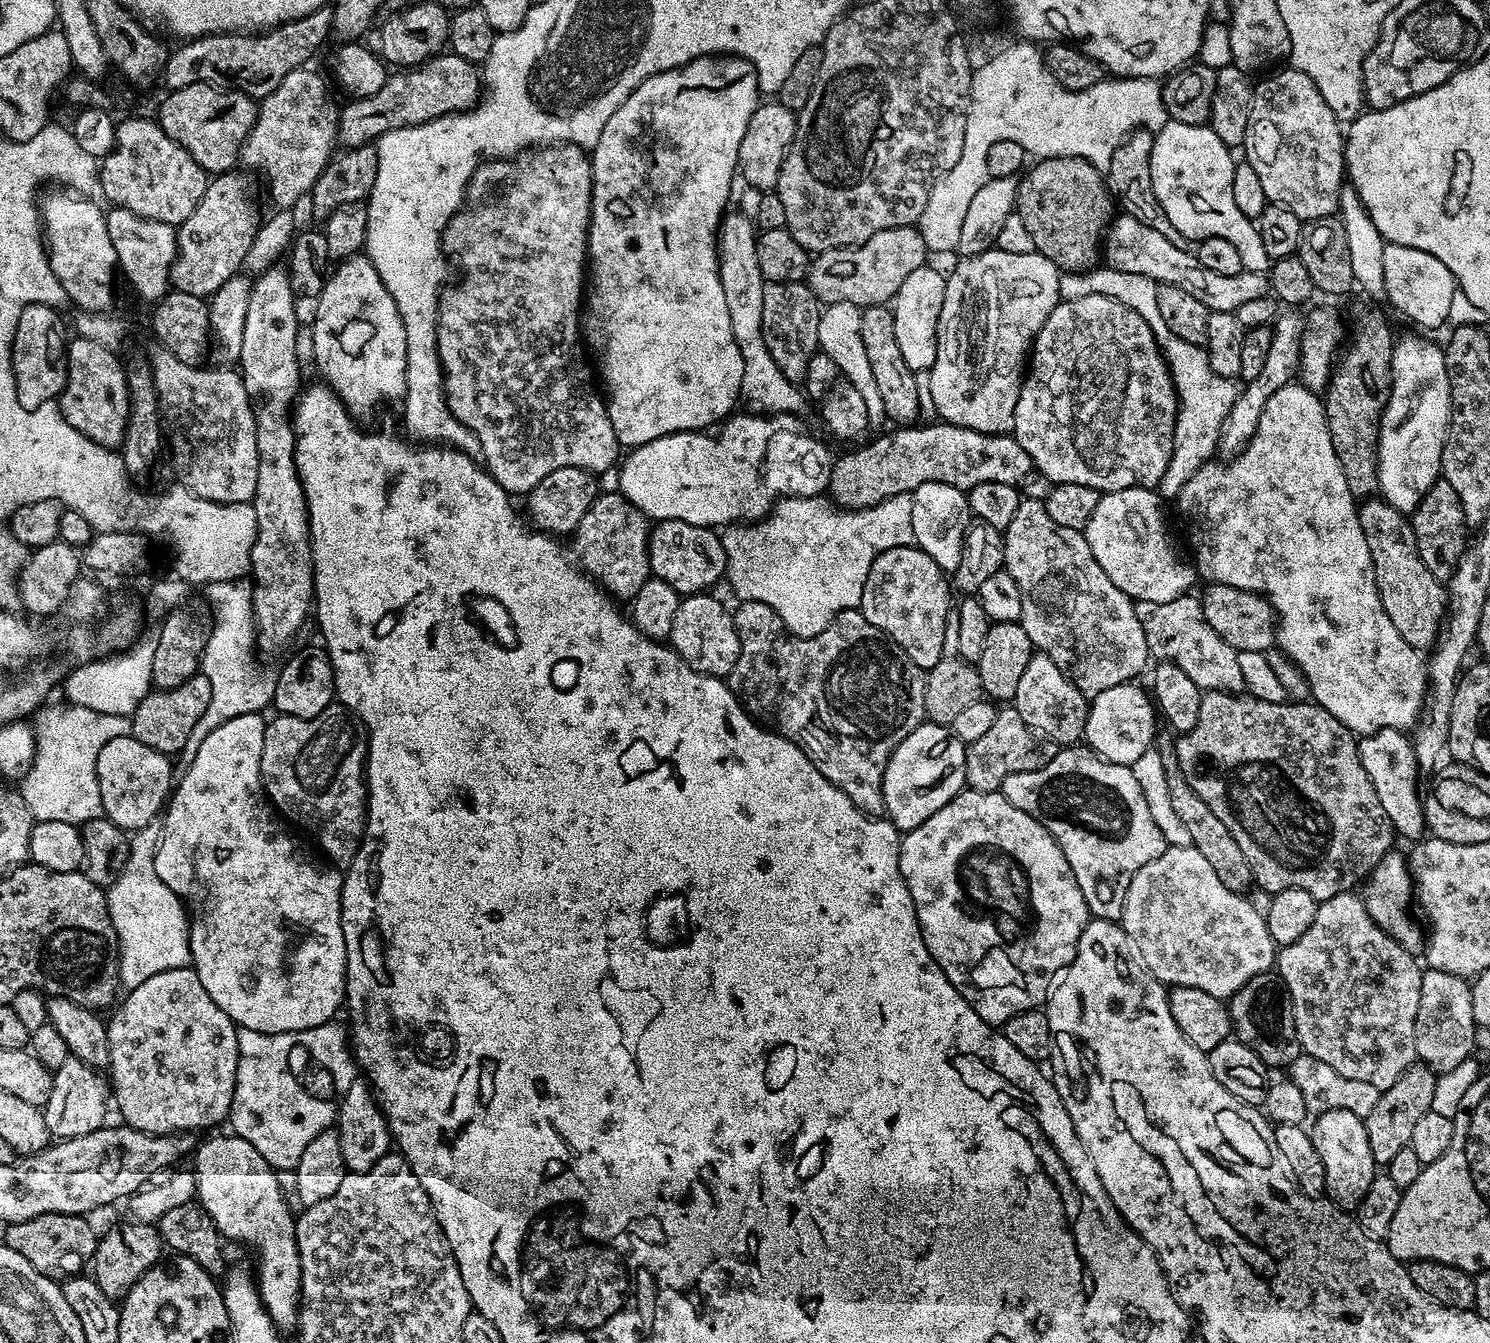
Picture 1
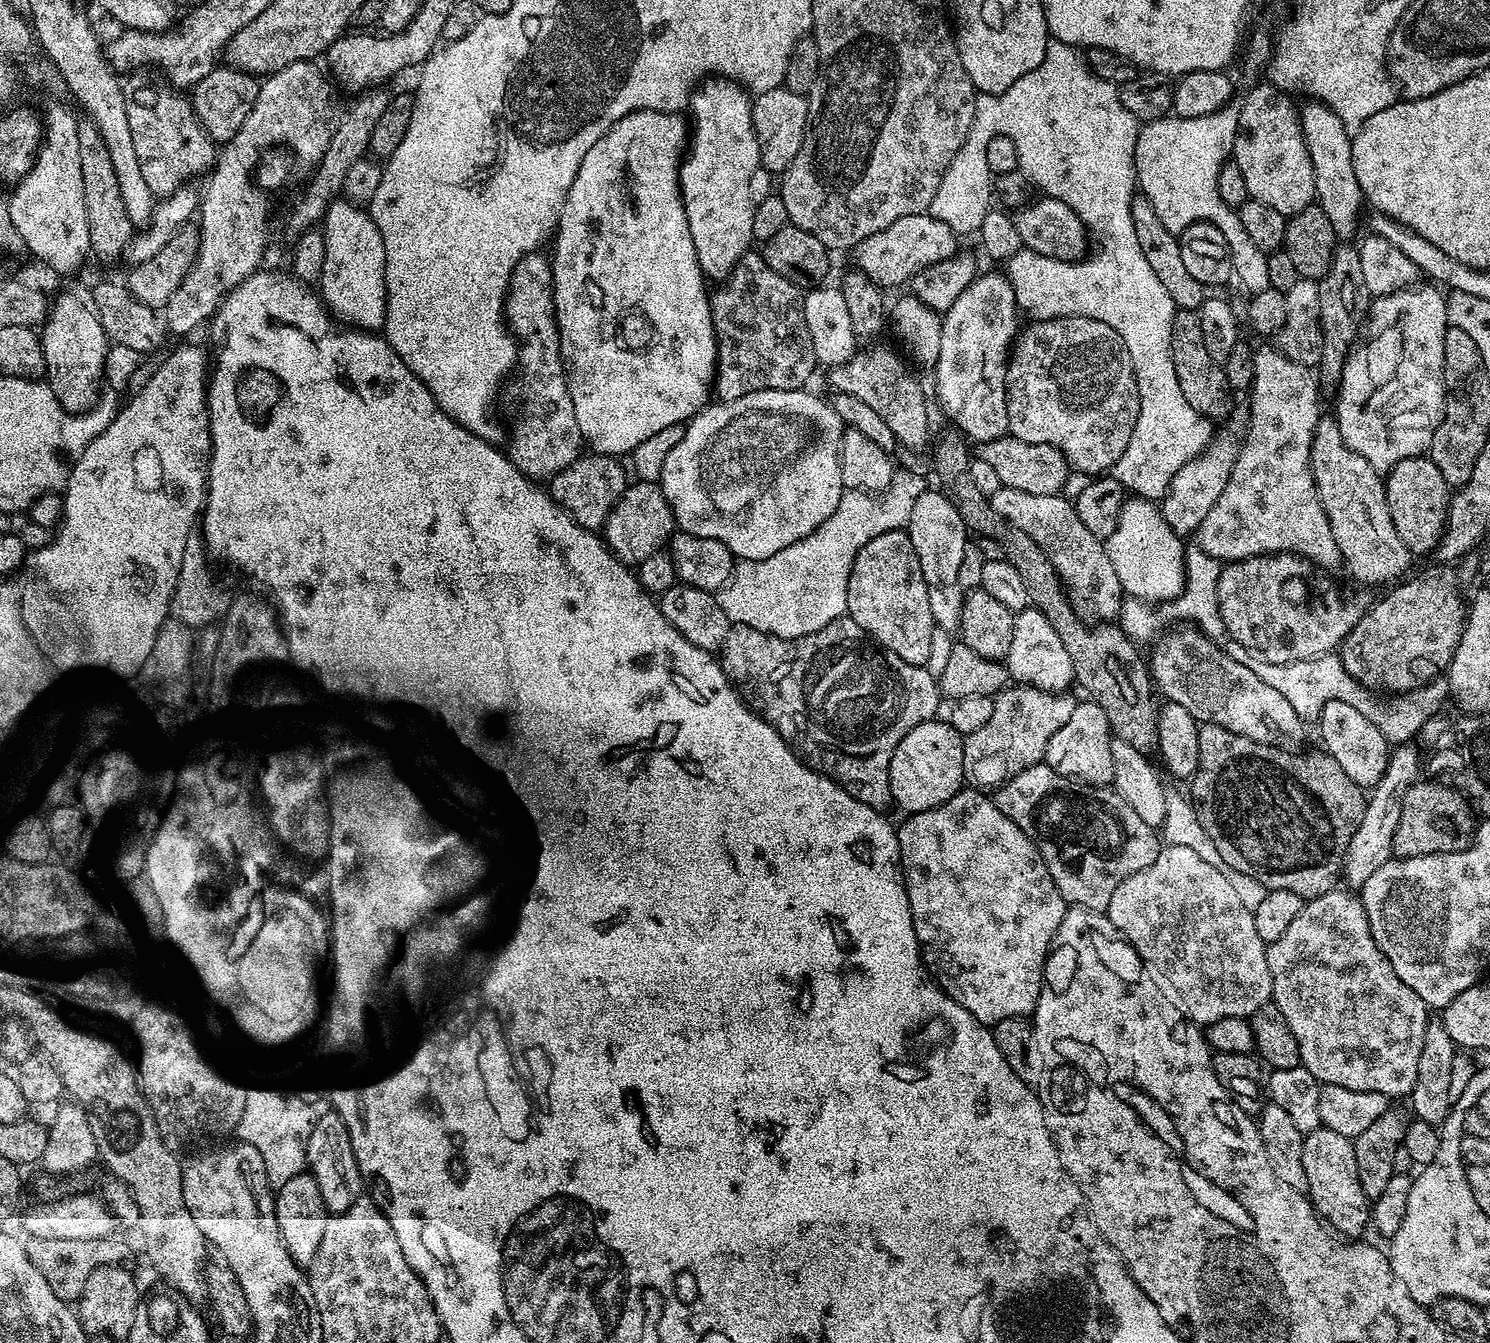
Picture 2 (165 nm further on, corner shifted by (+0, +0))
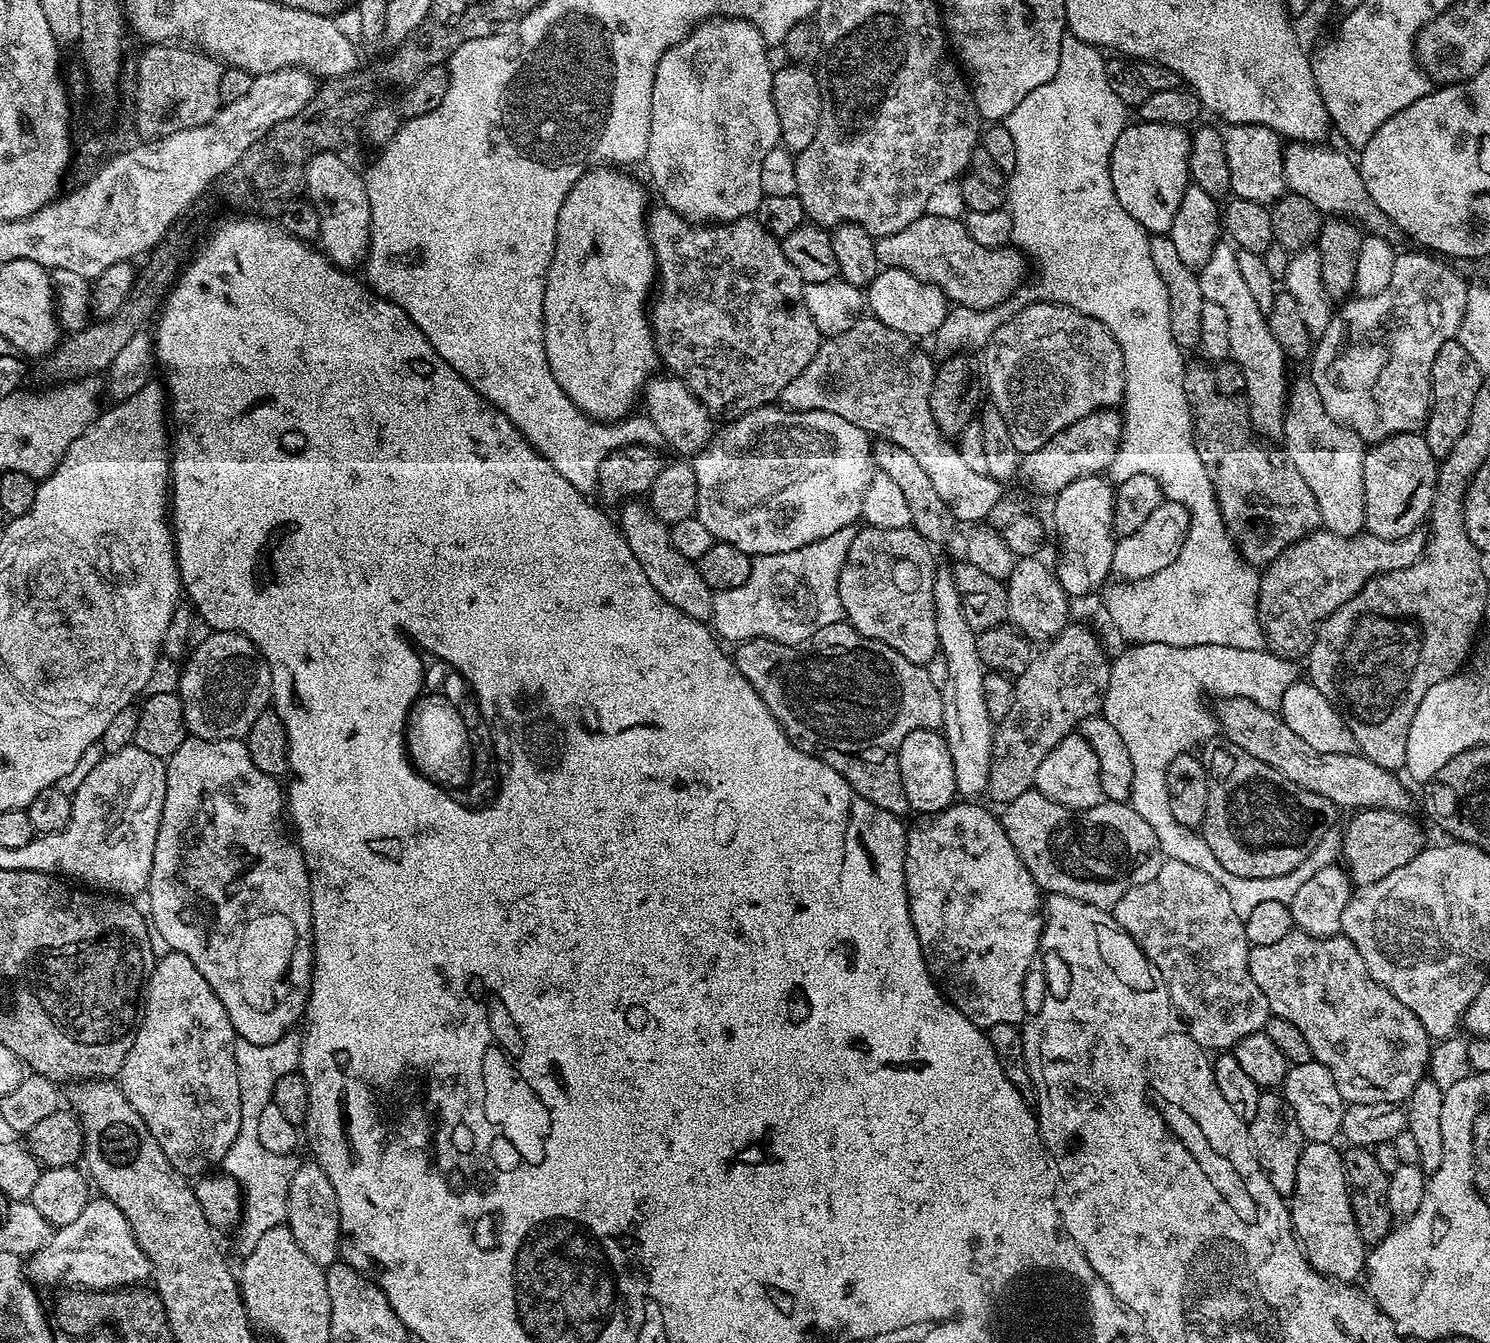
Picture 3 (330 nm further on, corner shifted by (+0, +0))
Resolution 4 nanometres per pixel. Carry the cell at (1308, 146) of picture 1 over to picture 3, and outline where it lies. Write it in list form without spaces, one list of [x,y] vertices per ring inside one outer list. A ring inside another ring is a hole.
[[[1233,124],[1223,133],[1227,165],[1230,166],[1231,195],[1238,200],[1273,205],[1285,195],[1285,141],[1274,130],[1257,124]]]

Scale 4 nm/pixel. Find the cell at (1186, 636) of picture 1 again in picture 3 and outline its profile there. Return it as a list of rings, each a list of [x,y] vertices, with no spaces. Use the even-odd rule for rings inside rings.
[[[1229,697],[1221,701],[1216,709],[1218,728],[1222,731],[1223,739],[1234,746],[1242,746],[1246,754],[1254,754],[1258,762],[1266,762],[1266,766],[1274,766],[1278,774],[1290,778],[1302,790],[1310,790],[1314,794],[1322,794],[1337,809],[1352,808],[1389,808],[1395,812],[1407,813],[1412,804],[1412,796],[1408,793],[1409,785],[1403,779],[1399,780],[1396,772],[1386,770],[1370,762],[1359,754],[1322,754],[1310,750],[1284,719],[1273,709],[1263,708],[1252,700],[1240,697]]]

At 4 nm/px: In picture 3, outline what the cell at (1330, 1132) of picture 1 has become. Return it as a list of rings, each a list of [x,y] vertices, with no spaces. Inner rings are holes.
[[[1332,1142],[1305,1143],[1298,1158],[1298,1178],[1290,1197],[1292,1231],[1315,1272],[1337,1282],[1356,1282],[1359,1281],[1356,1280],[1359,1276],[1361,1279],[1366,1268],[1366,1245],[1358,1234],[1358,1222],[1354,1222],[1354,1210],[1350,1206],[1350,1194],[1344,1173],[1344,1158],[1341,1149],[1336,1149],[1336,1146]]]

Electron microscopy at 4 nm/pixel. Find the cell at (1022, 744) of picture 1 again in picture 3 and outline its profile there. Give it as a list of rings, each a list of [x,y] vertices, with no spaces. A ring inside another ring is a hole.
[[[1069,623],[1047,645],[1045,652],[1037,651],[1032,657],[1030,666],[1026,666],[1024,673],[1015,677],[1014,702],[1010,706],[1010,714],[1002,718],[992,733],[992,757],[988,767],[987,795],[993,796],[1000,806],[1009,804],[1018,794],[1033,791],[1035,775],[1042,760],[1064,738],[1075,733],[1086,718],[1097,715],[1103,706],[1103,698],[1110,682],[1112,665],[1110,656],[1104,653],[1100,640],[1084,624]]]

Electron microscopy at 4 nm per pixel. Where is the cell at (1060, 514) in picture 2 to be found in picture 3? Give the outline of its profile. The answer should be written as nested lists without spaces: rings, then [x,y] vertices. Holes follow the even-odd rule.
[[[861,318],[854,322],[850,330],[840,333],[837,336],[827,337],[821,343],[818,354],[810,362],[810,366],[806,366],[806,370],[802,370],[802,374],[798,374],[798,378],[794,378],[794,382],[790,382],[790,386],[786,386],[786,390],[782,390],[779,399],[782,401],[783,407],[789,410],[805,412],[806,410],[822,410],[830,414],[838,414],[838,418],[846,418],[846,422],[854,422],[854,426],[858,426],[863,432],[867,432],[869,437],[880,437],[890,442],[894,442],[898,446],[902,446],[902,450],[910,450],[910,454],[914,454],[914,458],[923,468],[926,474],[930,474],[930,482],[938,490],[938,495],[942,498],[942,502],[946,502],[946,506],[951,510],[957,521],[976,520],[972,522],[980,522],[988,517],[990,510],[994,510],[994,506],[1002,499],[1001,481],[995,480],[989,476],[987,472],[979,472],[978,470],[970,470],[970,466],[966,466],[966,461],[962,458],[959,447],[946,439],[938,430],[938,426],[934,422],[934,418],[930,414],[930,386],[932,385],[932,373],[934,371],[934,360],[927,356],[922,349],[916,348],[917,341],[913,337],[902,334],[898,330],[890,330],[890,326],[886,326],[880,320],[875,318]]]

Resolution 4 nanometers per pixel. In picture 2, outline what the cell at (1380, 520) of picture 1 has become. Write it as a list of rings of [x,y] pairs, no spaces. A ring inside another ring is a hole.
[[[1328,414],[1321,415],[1314,430],[1312,473],[1316,479],[1322,510],[1326,510],[1330,530],[1334,534],[1334,540],[1338,542],[1343,567],[1348,567],[1349,574],[1360,584],[1384,584],[1387,580],[1396,579],[1399,581],[1405,575],[1403,572],[1411,566],[1412,560],[1414,561],[1414,553],[1408,549],[1406,542],[1402,542],[1402,538],[1398,538],[1398,530],[1394,530],[1394,518],[1390,518],[1390,506],[1384,493],[1384,480],[1381,473],[1376,472],[1374,466],[1366,462],[1366,458],[1362,458],[1362,454],[1346,446],[1338,422]]]

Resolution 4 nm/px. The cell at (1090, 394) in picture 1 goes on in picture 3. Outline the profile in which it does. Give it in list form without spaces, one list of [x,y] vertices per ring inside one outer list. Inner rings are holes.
[[[1037,302],[1024,306],[994,332],[982,349],[982,376],[988,379],[986,392],[992,395],[991,407],[1002,414],[1014,446],[1021,454],[1038,450],[1066,426],[1094,414],[1100,408],[1115,409],[1124,398],[1124,359],[1120,343],[1094,318],[1064,304]]]

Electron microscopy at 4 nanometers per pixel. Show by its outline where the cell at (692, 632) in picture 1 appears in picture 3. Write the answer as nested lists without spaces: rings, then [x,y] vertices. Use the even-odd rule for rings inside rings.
[[[628,502],[618,515],[620,531],[623,532],[630,550],[634,550],[634,558],[638,558],[638,566],[646,570],[646,578],[650,578],[650,586],[670,602],[682,614],[701,622],[711,621],[714,614],[714,598],[712,588],[706,586],[706,578],[702,578],[700,565],[690,558],[682,558],[678,550],[674,550],[674,542],[670,542],[669,525],[662,523],[653,514],[651,507],[644,502]]]

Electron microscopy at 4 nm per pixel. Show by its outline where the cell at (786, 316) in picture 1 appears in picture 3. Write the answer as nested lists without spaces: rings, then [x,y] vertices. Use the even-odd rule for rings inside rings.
[[[653,207],[647,213],[646,225],[658,277],[658,283],[654,288],[654,299],[650,304],[650,323],[652,334],[656,337],[656,350],[663,367],[665,364],[668,367],[665,369],[692,391],[693,395],[708,408],[713,418],[725,416],[723,419],[731,422],[738,416],[744,416],[750,410],[773,403],[780,397],[782,390],[786,390],[786,386],[790,386],[790,382],[794,382],[794,378],[798,378],[798,374],[802,374],[802,370],[810,366],[810,362],[818,354],[822,343],[822,335],[806,308],[806,301],[803,297],[804,279],[800,277],[798,270],[794,270],[794,266],[790,266],[790,258],[786,258],[780,240],[770,235],[752,216],[744,216],[741,220],[727,222],[693,222],[687,220],[685,216],[679,216],[672,208],[659,207]]]

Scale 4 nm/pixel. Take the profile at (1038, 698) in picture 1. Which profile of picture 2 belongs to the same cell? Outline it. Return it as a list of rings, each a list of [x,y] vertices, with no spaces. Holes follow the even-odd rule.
[[[1031,606],[1015,613],[1015,618],[1014,642],[1010,642],[1010,654],[1006,661],[1009,677],[1016,684],[1029,684],[1032,688],[1047,692],[1067,693],[1076,678],[1074,662],[1070,658],[1070,650],[1062,646],[1062,638],[1054,634],[1050,618]]]

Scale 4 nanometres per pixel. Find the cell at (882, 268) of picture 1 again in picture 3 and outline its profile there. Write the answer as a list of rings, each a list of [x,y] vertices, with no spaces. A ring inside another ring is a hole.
[[[919,216],[906,230],[886,234],[876,240],[876,253],[884,268],[897,268],[914,274],[925,284],[943,290],[953,305],[979,310],[998,306],[1011,299],[1025,283],[1026,257],[1017,247],[978,246],[966,230],[963,219]]]

